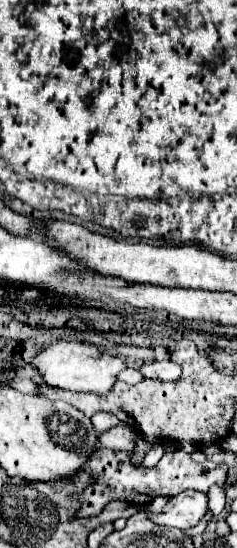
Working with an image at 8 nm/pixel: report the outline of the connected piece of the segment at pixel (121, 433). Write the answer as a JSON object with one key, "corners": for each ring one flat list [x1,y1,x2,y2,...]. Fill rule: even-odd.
{"corners":[[118,424,118,426,114,426,114,428,110,428,110,430,106,430,106,432,100,434,100,444,102,444,104,448,112,448,112,446,114,446,114,448,132,450,132,448,136,446,136,436,138,436,138,434,136,434,132,428],[116,442,122,442,122,446,116,444]]}

